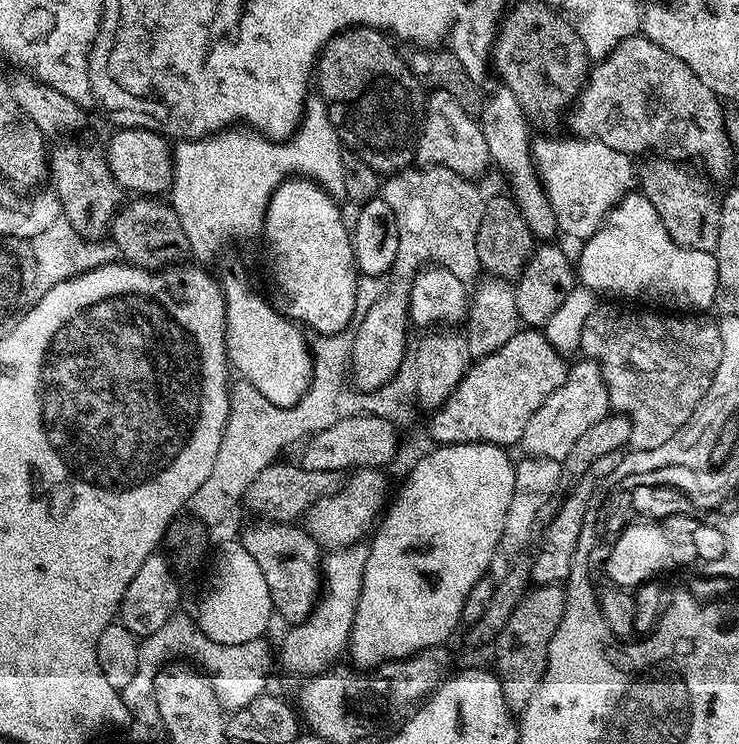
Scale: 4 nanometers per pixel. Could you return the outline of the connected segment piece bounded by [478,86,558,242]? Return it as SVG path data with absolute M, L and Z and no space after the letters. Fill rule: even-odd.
M497 86L492 93L483 97L478 113L478 123L484 137L486 146L490 150L490 161L504 171L508 179L510 195L515 200L526 226L532 232L533 237L548 242L557 235L554 210L550 206L550 198L544 193L544 185L540 183L540 176L536 172L536 163L532 160L533 137L528 136L530 121L525 116L522 106L518 106L518 98L509 88Z

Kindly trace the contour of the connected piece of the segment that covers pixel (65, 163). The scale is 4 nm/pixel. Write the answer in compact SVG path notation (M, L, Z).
M60 144L51 149L48 158L50 188L60 200L63 219L79 236L86 240L99 240L107 237L113 216L121 207L122 189L108 169L107 159L92 148L83 148L80 144Z

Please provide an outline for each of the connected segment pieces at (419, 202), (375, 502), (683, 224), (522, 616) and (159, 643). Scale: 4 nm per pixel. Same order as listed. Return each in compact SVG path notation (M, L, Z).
M409 166L402 172L391 173L383 181L382 199L394 210L398 222L398 254L391 275L400 280L390 284L380 300L359 317L360 325L359 320L355 325L350 380L357 389L380 388L401 371L410 329L408 286L421 268L431 262L449 268L465 282L475 281L481 275L476 239L486 196L472 184L475 183L467 176L435 166Z
M378 468L355 469L345 479L340 491L334 493L333 496L327 496L325 500L319 500L307 513L306 531L308 535L314 537L317 544L327 546L329 549L361 543L373 531L378 517L385 511L389 496L388 480L383 476L384 474Z
M648 158L638 168L638 188L644 197L658 210L662 226L678 246L690 250L715 252L720 229L720 200L704 189L704 184L683 163L667 158Z
M559 584L529 587L522 602L518 602L514 614L510 614L510 622L502 626L494 642L494 649L496 648L494 671L500 678L506 706L512 709L513 713L523 713L530 698L534 698L534 690L538 690L542 682L548 665L550 638L554 638L554 630L558 630L558 622L562 622L564 594L565 589Z
M183 614L171 616L162 626L162 630L154 630L154 634L143 637L139 641L138 670L132 681L122 690L125 702L133 713L141 712L144 716L155 717L156 711L156 673L161 671L175 656L189 656L197 660L199 667L210 674L214 690L218 694L225 709L235 710L246 706L246 702L254 702L254 698L265 695L268 675L272 672L274 652L267 644L267 639L251 640L241 644L219 644L200 631L197 621Z

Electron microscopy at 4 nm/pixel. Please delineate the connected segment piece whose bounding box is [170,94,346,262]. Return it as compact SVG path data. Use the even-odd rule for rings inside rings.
M316 94L309 95L304 106L304 117L296 131L283 142L269 140L261 132L244 126L233 126L223 132L202 136L198 140L180 140L177 145L172 148L170 203L178 214L178 222L182 222L182 230L186 230L186 242L190 242L191 255L200 260L215 261L217 253L229 242L234 242L230 240L244 240L247 236L259 237L270 198L277 186L286 179L315 180L334 198L343 197L346 190L342 175L342 145L328 117L328 107Z

